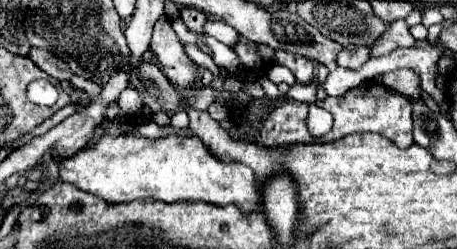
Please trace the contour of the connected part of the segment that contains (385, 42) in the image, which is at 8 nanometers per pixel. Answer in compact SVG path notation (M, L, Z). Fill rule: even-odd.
M398 19L388 27L388 31L378 39L378 43L372 45L370 56L382 57L382 55L392 53L398 47L414 47L414 43L416 39L410 35L406 21Z

